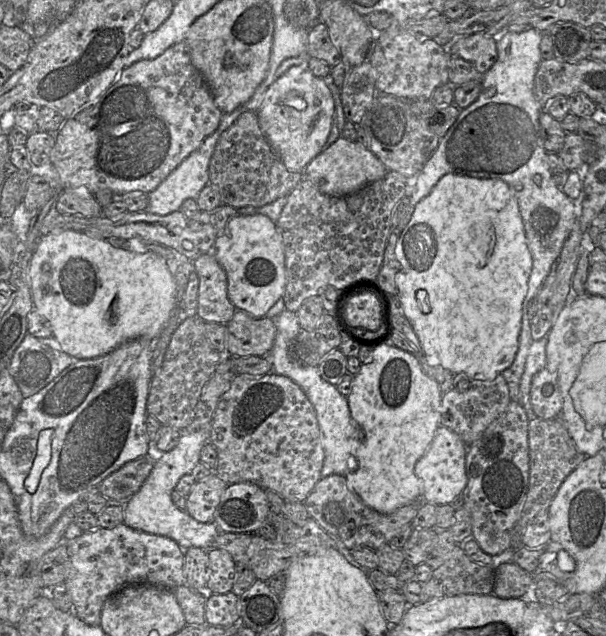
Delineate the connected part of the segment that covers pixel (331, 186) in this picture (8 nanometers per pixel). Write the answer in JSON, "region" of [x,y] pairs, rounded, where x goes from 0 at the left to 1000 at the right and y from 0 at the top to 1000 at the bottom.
{"region":[[[566,214],[515,250],[500,269],[502,278],[521,297],[546,308],[584,305],[607,289],[630,281],[639,270],[635,259],[609,234]]]}

